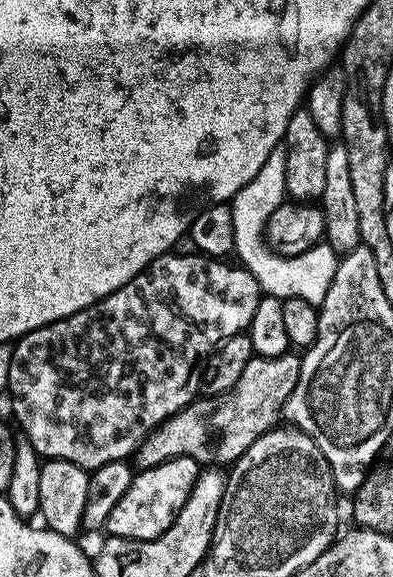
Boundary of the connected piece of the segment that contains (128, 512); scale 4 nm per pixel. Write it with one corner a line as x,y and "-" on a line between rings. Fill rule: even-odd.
179,455
177,459
165,459
153,462
153,467
148,467
145,471
137,470
132,476
128,488
122,493
118,505
110,509
110,520
128,519
126,534
129,539
141,539
144,535
153,535
156,539
156,531
162,534
160,527
170,529
171,521
176,520
176,514
186,505
191,491
194,489
196,479
202,470
201,464
195,463
188,455

